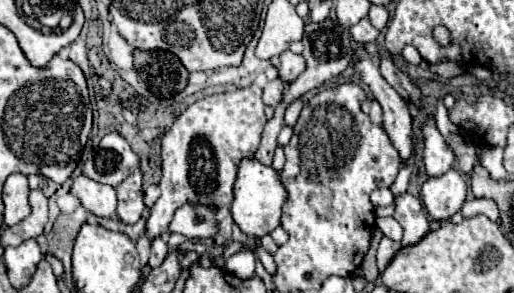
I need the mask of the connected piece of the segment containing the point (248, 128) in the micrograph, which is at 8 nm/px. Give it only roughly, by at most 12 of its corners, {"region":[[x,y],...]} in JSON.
{"region":[[258,84],[206,96],[162,138],[162,194],[144,236],[186,200],[230,206],[258,150]]}

